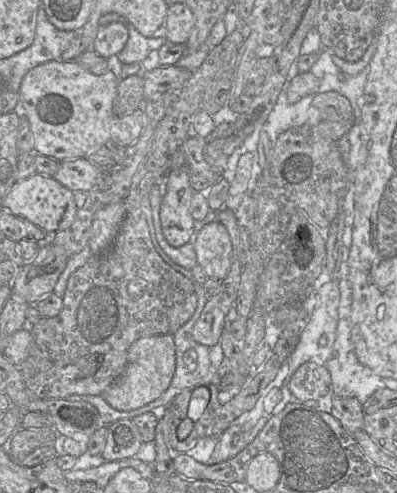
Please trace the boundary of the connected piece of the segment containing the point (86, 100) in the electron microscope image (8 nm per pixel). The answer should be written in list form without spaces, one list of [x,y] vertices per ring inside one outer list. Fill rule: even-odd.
[[[55,60],[39,64],[23,78],[17,111],[25,116],[34,138],[34,152],[59,162],[84,158],[97,151],[107,141],[131,146],[144,126],[144,111],[136,109],[118,118],[113,113],[113,101],[120,80],[112,71],[95,75],[77,61]]]

